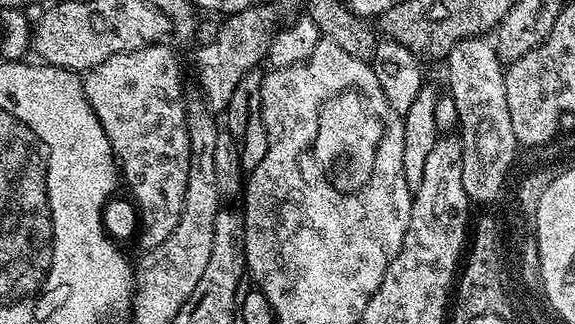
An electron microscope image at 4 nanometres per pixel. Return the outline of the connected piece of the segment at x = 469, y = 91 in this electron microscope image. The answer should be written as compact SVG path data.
M483 37L461 40L446 59L450 74L450 92L458 114L462 142L461 181L471 203L486 204L502 192L508 170L514 160L518 143L510 132L508 114L504 106L502 78L498 72L499 53Z

